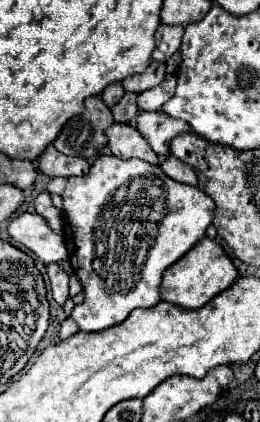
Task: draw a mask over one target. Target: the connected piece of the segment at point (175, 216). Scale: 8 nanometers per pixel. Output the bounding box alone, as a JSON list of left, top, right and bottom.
[63,154,215,332]

